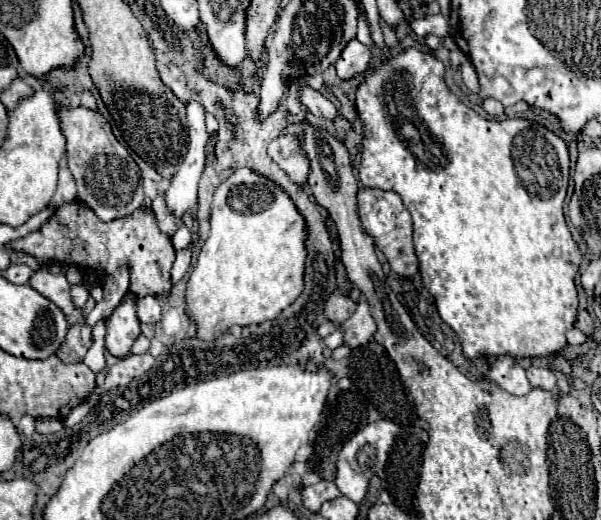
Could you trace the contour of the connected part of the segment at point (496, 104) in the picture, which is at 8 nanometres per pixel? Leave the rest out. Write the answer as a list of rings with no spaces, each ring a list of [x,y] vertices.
[[[485,98],[485,100],[483,100],[483,108],[485,108],[485,112],[487,112],[489,116],[493,116],[493,118],[503,116],[503,104],[501,104],[499,100],[495,100],[495,98]]]

